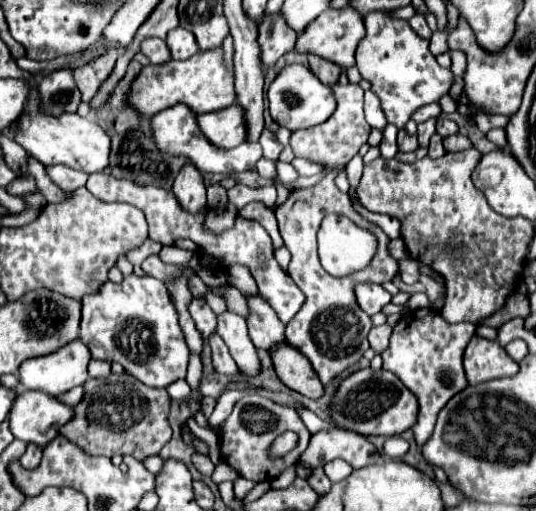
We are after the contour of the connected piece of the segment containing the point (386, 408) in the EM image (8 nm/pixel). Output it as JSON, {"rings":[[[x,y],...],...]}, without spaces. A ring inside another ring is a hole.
{"rings":[[[365,368],[351,374],[347,380],[341,382],[333,402],[331,402],[331,418],[339,428],[353,430],[357,434],[381,434],[381,436],[395,436],[415,426],[417,422],[417,398],[411,390],[391,372],[387,370],[373,370]]]}

